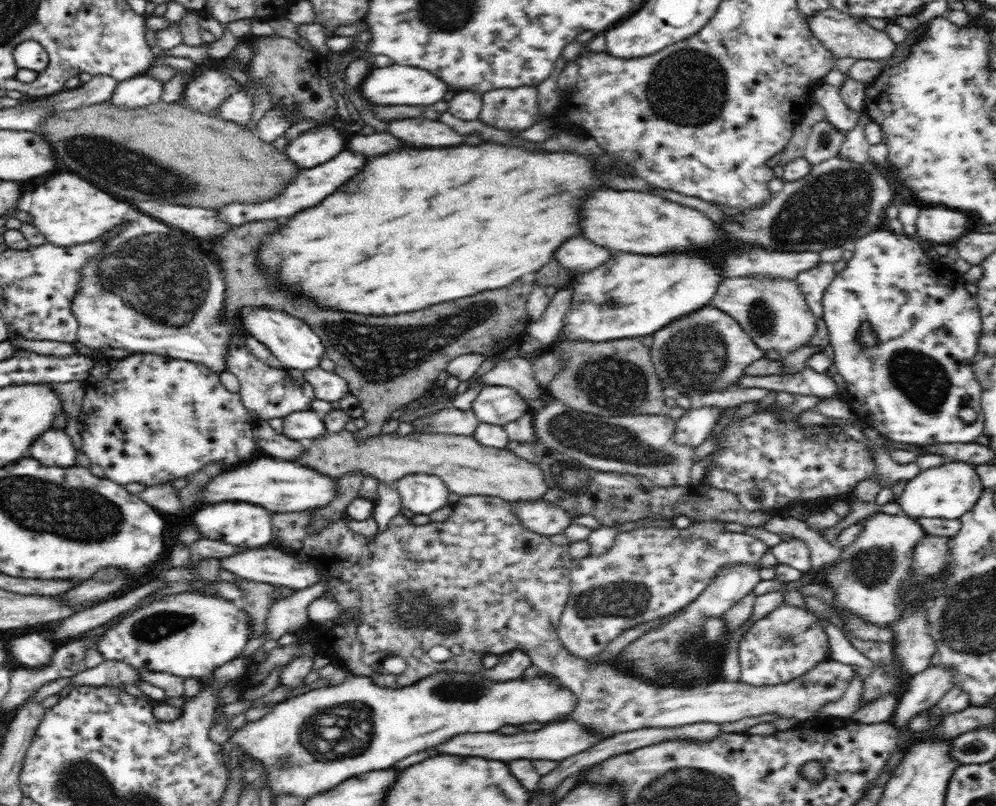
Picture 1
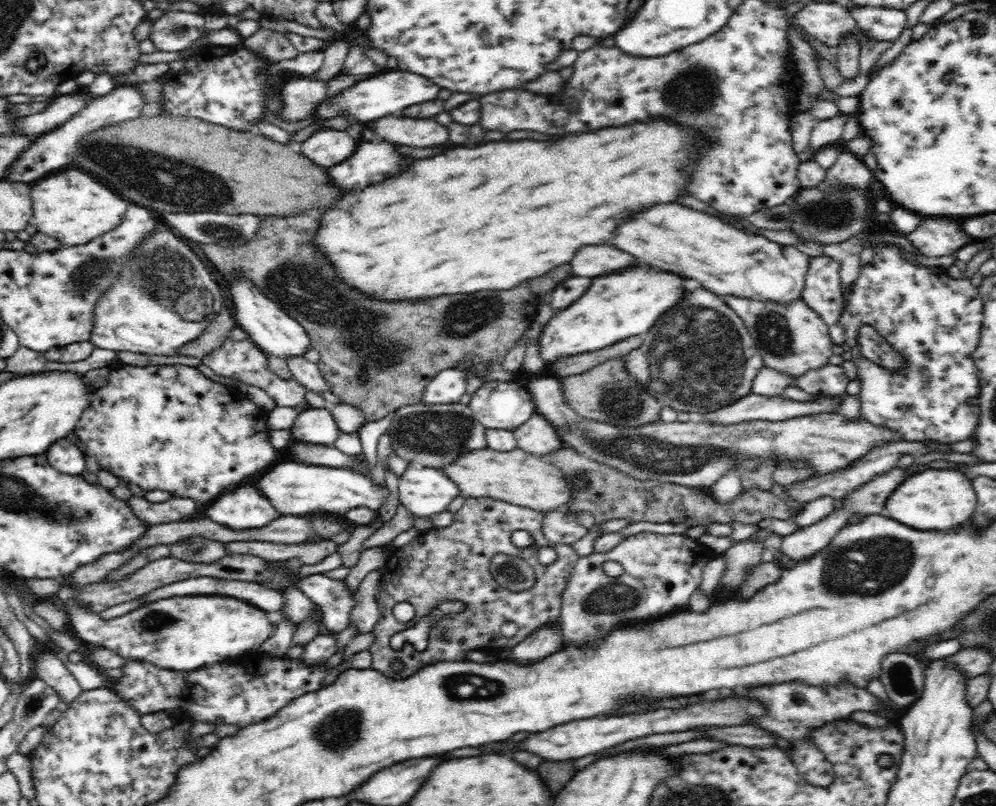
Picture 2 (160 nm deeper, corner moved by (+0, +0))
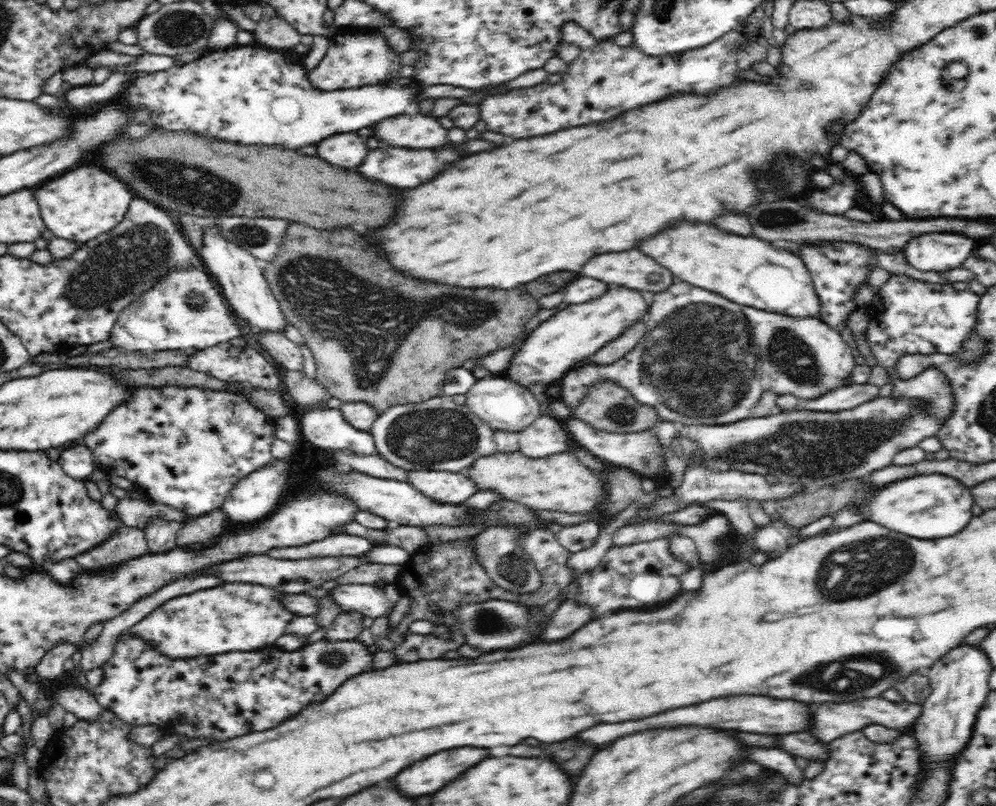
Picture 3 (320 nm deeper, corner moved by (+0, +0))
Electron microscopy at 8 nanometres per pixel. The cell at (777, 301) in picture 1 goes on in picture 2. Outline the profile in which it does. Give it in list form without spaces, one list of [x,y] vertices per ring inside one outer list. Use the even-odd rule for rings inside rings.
[[[726,295],[723,299],[744,321],[748,332],[755,339],[764,367],[788,375],[792,382],[795,382],[809,370],[822,369],[830,365],[829,360],[835,355],[832,348],[836,345],[832,340],[831,330],[803,299],[787,305],[730,295]]]

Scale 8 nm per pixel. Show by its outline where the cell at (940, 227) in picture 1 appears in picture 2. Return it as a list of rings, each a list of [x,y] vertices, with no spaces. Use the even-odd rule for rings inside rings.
[[[930,218],[923,222],[916,230],[905,233],[904,238],[907,245],[912,248],[913,253],[928,258],[941,256],[955,256],[955,254],[973,241],[966,234],[956,220],[946,218]]]

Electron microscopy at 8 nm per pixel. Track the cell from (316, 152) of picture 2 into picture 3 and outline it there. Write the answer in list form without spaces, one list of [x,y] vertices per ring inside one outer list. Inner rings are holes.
[[[338,134],[326,138],[318,144],[318,156],[328,160],[330,164],[338,164],[344,168],[354,168],[360,162],[364,162],[364,156],[368,154],[366,144],[358,134]]]

